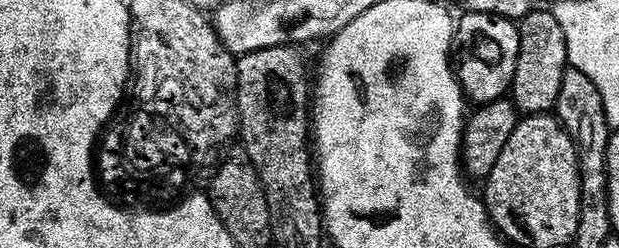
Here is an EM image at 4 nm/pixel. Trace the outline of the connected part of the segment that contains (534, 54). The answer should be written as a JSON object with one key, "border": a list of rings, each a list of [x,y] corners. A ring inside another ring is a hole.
{"border":[[[528,17],[518,24],[519,60],[513,84],[513,102],[520,112],[527,115],[541,115],[556,110],[559,91],[563,87],[563,73],[569,67],[569,54],[562,29],[550,18],[535,18]]]}

